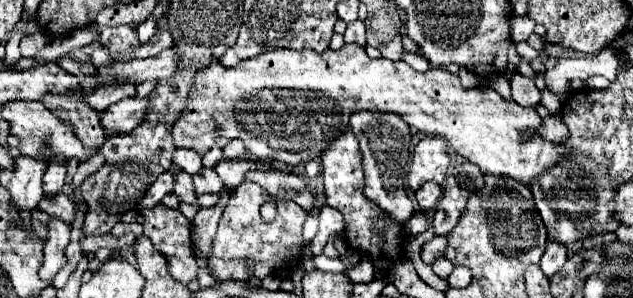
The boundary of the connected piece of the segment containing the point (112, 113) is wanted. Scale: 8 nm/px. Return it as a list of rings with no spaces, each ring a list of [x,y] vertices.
[[[123,98],[119,100],[119,104],[113,104],[111,108],[107,108],[107,112],[101,114],[101,126],[105,130],[131,132],[135,126],[141,124],[147,108],[147,98]]]

